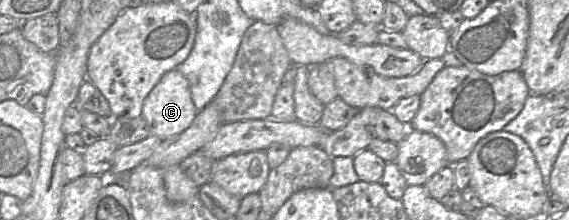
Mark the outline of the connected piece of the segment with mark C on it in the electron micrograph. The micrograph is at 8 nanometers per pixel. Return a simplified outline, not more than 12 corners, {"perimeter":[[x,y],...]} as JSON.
{"perimeter":[[178,69],[163,75],[141,116],[163,141],[185,131],[197,112]]}

